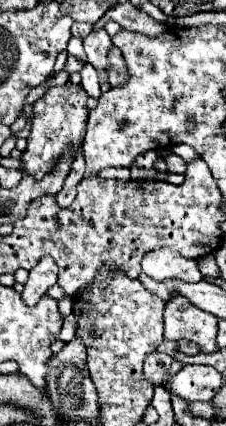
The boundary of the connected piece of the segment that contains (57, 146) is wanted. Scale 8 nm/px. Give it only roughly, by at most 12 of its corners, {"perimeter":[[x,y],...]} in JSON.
{"perimeter":[[67,82],[33,104],[23,172],[41,180],[87,128],[87,92]]}

